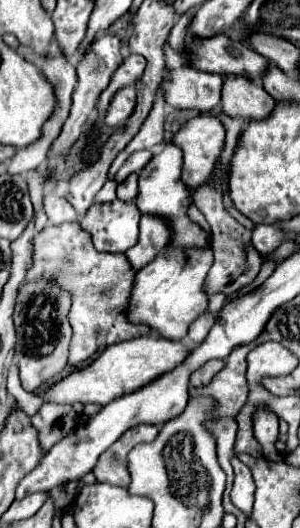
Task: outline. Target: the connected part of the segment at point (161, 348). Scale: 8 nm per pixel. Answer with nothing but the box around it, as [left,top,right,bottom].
[45,334,191,406]

